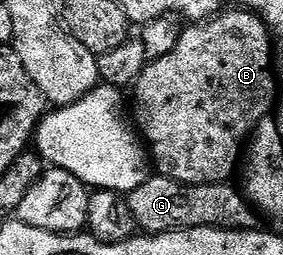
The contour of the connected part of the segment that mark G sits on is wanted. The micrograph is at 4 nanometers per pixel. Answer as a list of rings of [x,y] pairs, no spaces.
[[[158,175],[148,176],[141,187],[137,187],[132,193],[126,194],[129,203],[129,211],[133,211],[133,219],[136,226],[144,234],[176,233],[178,229],[238,229],[240,231],[255,231],[260,228],[260,214],[254,205],[247,200],[244,192],[234,189],[231,183],[214,185],[190,185],[178,182],[177,179],[169,179]]]

